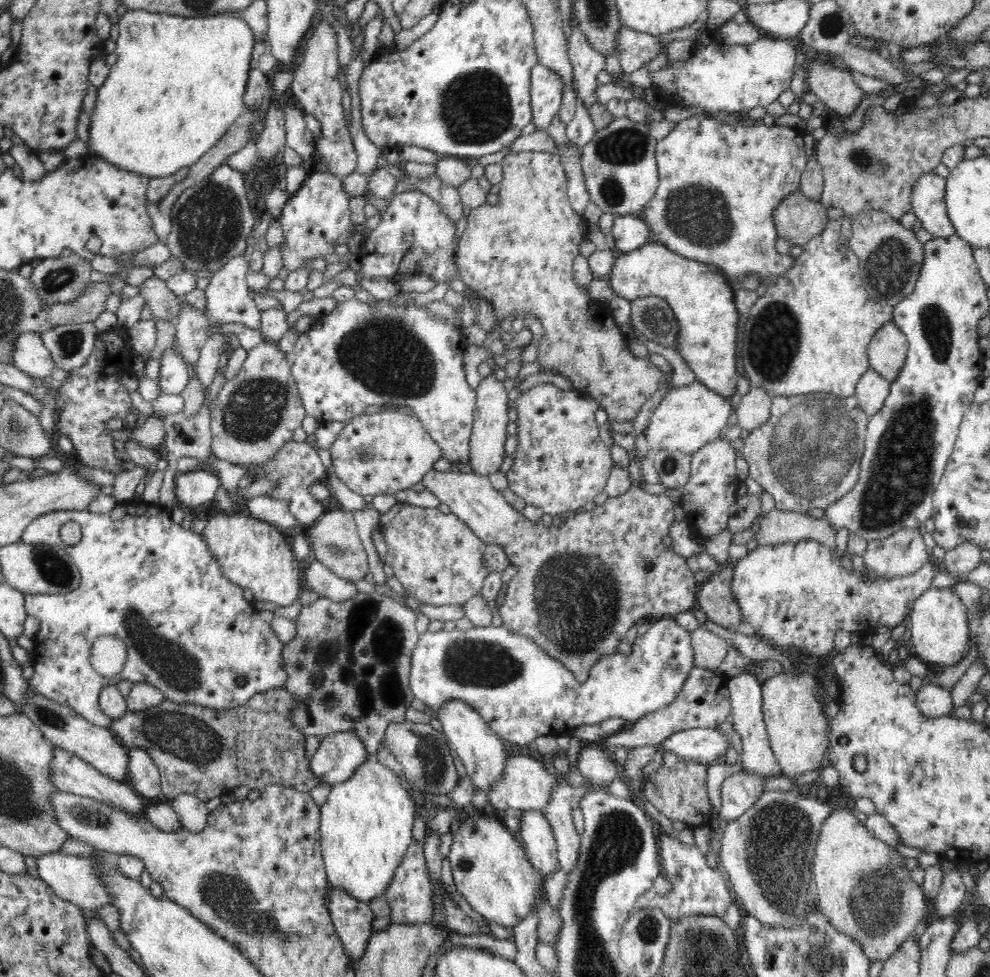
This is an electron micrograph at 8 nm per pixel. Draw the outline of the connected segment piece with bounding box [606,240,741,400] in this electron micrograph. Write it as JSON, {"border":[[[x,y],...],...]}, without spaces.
{"border":[[[649,240],[640,248],[624,253],[614,260],[614,268],[606,278],[614,290],[614,296],[625,298],[630,302],[642,297],[660,297],[672,308],[679,327],[677,346],[674,347],[695,374],[695,378],[724,397],[731,397],[736,392],[738,370],[736,369],[736,336],[738,334],[738,313],[731,283],[723,272],[714,265],[690,260],[668,249],[664,243]]]}

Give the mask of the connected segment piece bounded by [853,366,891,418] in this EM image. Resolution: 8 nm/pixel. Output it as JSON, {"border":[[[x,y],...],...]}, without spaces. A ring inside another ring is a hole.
{"border":[[[870,366],[860,377],[853,399],[868,418],[874,416],[884,406],[884,401],[889,395],[890,385],[891,382],[886,381],[882,375],[874,372]]]}

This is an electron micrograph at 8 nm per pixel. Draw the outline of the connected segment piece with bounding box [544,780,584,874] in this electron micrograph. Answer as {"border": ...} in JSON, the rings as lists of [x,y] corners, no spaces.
{"border":[[[559,780],[548,806],[544,807],[557,844],[558,865],[566,874],[571,873],[578,858],[580,836],[573,824],[572,811],[579,807],[582,796],[584,788],[570,788]]]}

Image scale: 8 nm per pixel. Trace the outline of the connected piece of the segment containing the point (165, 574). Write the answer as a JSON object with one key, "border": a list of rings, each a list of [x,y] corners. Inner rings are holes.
{"border":[[[144,501],[144,534],[130,534],[130,532],[124,530],[124,528],[132,528],[132,526],[130,526],[130,518],[126,518],[126,516],[112,516],[112,514],[108,513],[92,513],[89,510],[59,510],[41,514],[24,530],[21,540],[25,543],[59,545],[63,547],[72,558],[72,561],[75,562],[81,574],[80,586],[76,590],[49,594],[47,598],[43,596],[33,596],[27,598],[25,601],[26,614],[34,616],[36,620],[40,621],[40,629],[34,640],[34,674],[32,674],[32,678],[28,679],[28,693],[38,693],[50,699],[50,701],[69,706],[92,724],[110,729],[111,721],[106,719],[105,714],[99,706],[100,691],[105,686],[116,685],[120,680],[128,680],[128,682],[132,682],[133,684],[137,682],[148,682],[152,684],[152,686],[158,687],[158,689],[164,693],[164,699],[178,704],[181,704],[181,702],[191,702],[194,703],[194,705],[200,705],[201,707],[217,711],[227,711],[240,706],[242,703],[248,702],[255,694],[283,688],[287,677],[286,671],[281,665],[283,642],[276,636],[276,633],[270,628],[270,625],[260,619],[258,610],[246,600],[242,589],[230,581],[230,579],[226,578],[226,575],[222,573],[222,569],[220,569],[221,564],[219,564],[217,558],[215,558],[215,556],[211,554],[210,549],[208,549],[204,535],[202,535],[202,533],[197,534],[192,530],[185,530],[180,523],[177,524],[172,521],[171,510],[166,509],[166,507],[161,507],[160,504],[148,503],[146,501]],[[70,521],[78,522],[82,532],[81,540],[75,545],[66,545],[60,539],[60,528],[62,528],[66,522]],[[102,634],[113,635],[120,639],[127,648],[127,659],[122,670],[111,677],[104,677],[98,674],[96,670],[92,669],[92,663],[90,663],[90,648],[98,636],[102,636]],[[238,678],[244,678],[244,685],[240,686],[236,683]]]}

